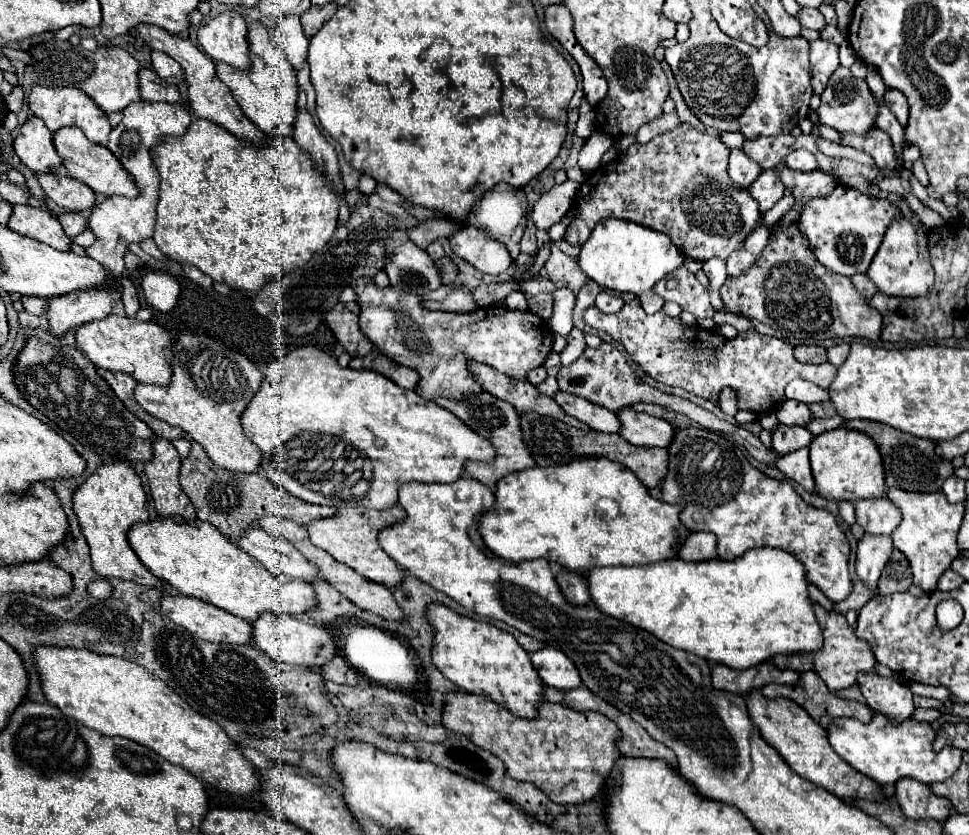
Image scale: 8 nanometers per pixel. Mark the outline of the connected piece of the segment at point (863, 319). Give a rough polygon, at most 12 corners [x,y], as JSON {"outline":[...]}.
{"outline":[[797,225],[721,299],[799,343],[879,339],[881,315]]}

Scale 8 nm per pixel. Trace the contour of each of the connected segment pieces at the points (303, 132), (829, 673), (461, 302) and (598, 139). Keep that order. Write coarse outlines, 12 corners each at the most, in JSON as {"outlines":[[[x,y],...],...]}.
{"outlines":[[[307,107],[297,109],[293,139],[339,187],[335,147]],[[813,603],[823,645],[775,655],[779,669],[815,671],[831,691],[851,687],[875,657],[845,617]],[[466,287],[442,302],[423,300],[427,309],[469,313],[479,308]],[[593,133],[579,153],[585,173],[601,165],[601,157],[613,145],[603,133]]]}

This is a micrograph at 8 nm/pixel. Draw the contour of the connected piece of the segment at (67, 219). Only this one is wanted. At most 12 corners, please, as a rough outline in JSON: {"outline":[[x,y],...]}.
{"outline":[[79,213],[59,215],[59,223],[69,239],[87,229]]}

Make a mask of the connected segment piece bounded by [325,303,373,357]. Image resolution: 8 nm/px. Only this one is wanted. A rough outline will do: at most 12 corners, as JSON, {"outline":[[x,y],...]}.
{"outline":[[337,303],[325,321],[351,357],[373,349],[359,305]]}

